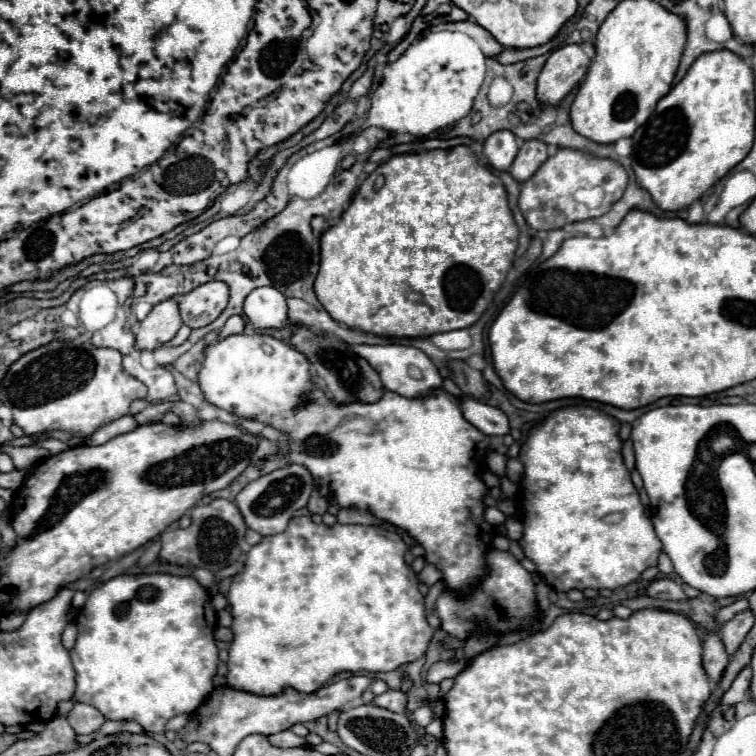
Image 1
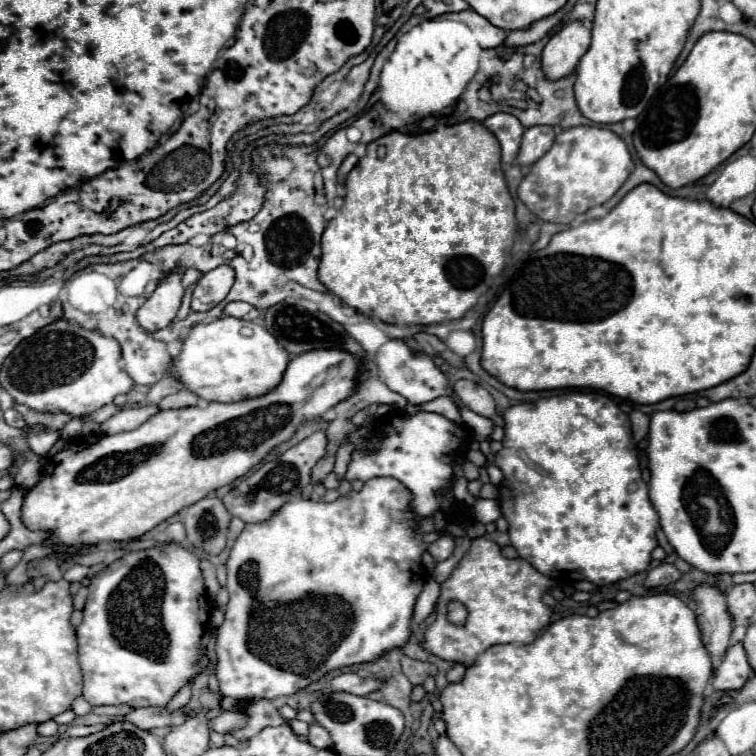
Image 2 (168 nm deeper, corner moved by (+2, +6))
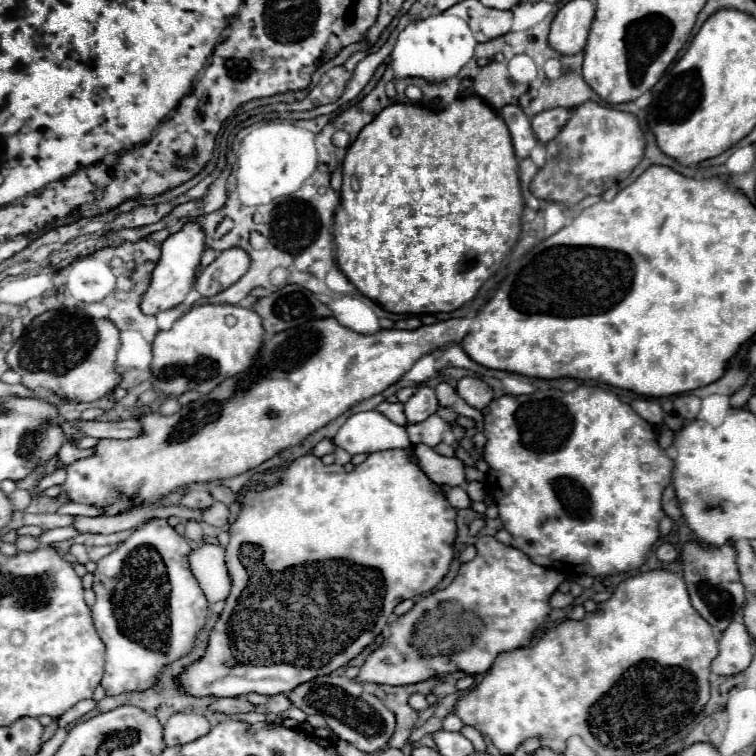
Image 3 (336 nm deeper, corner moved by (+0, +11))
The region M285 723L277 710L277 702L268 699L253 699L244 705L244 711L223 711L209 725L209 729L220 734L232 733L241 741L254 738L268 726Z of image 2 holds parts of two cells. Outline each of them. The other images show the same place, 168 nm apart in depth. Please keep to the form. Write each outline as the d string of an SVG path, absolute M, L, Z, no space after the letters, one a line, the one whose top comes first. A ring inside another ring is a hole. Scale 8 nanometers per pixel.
M253 699L244 705L244 712L248 714L249 722L244 727L232 733L241 741L254 738L256 734L268 726L280 726L285 723L277 710L277 702L268 699Z
M223 711L209 725L209 729L226 735L236 732L239 728L244 727L247 722L249 722L249 717L244 711Z

